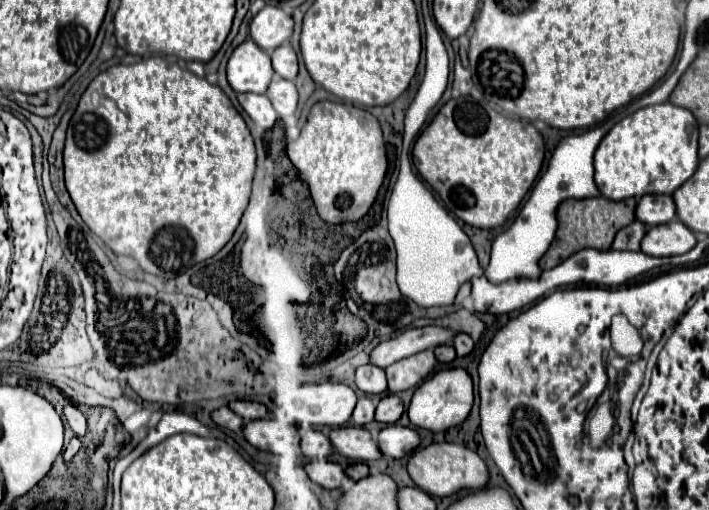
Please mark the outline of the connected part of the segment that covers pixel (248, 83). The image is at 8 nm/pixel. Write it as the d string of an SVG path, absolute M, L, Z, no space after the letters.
M251 38L239 44L227 62L227 80L235 92L265 94L273 74L271 56Z

